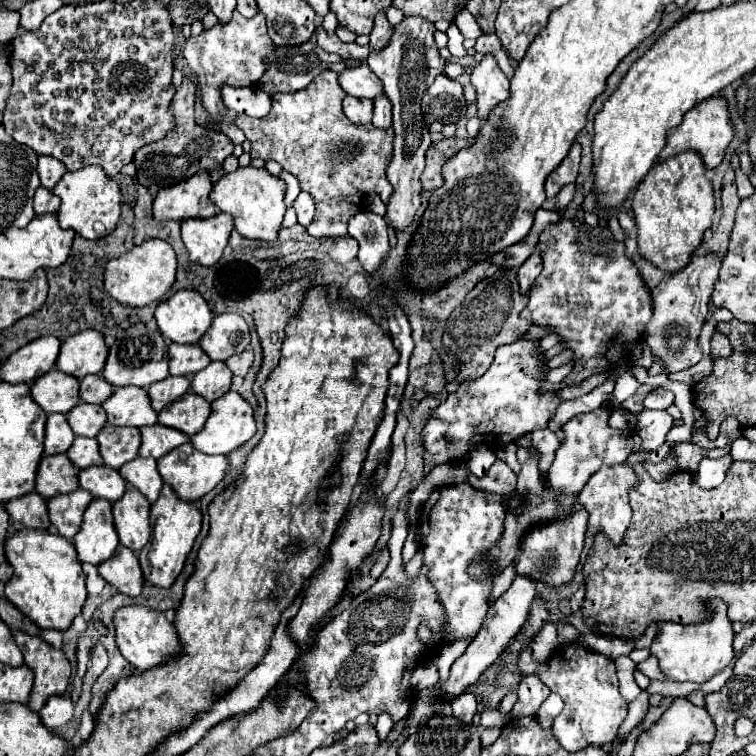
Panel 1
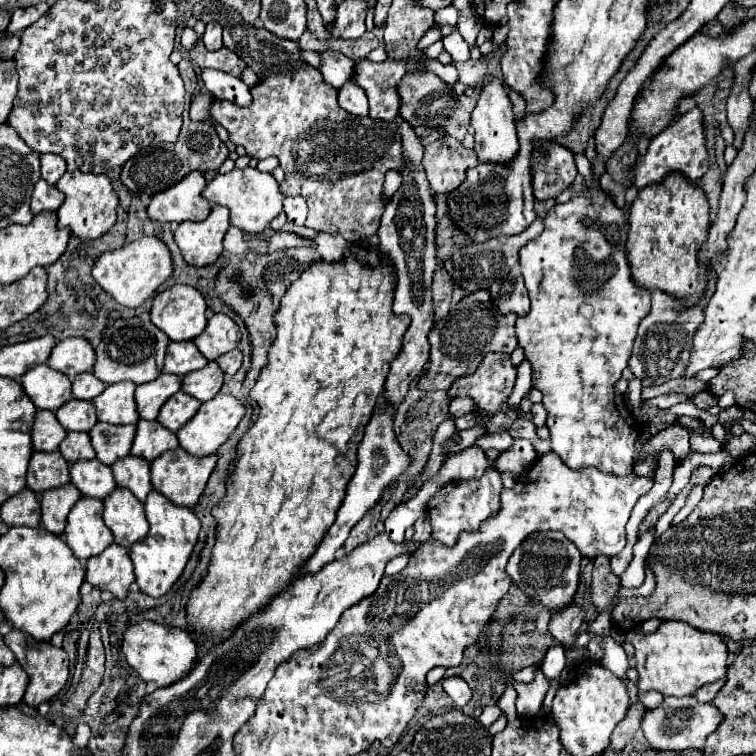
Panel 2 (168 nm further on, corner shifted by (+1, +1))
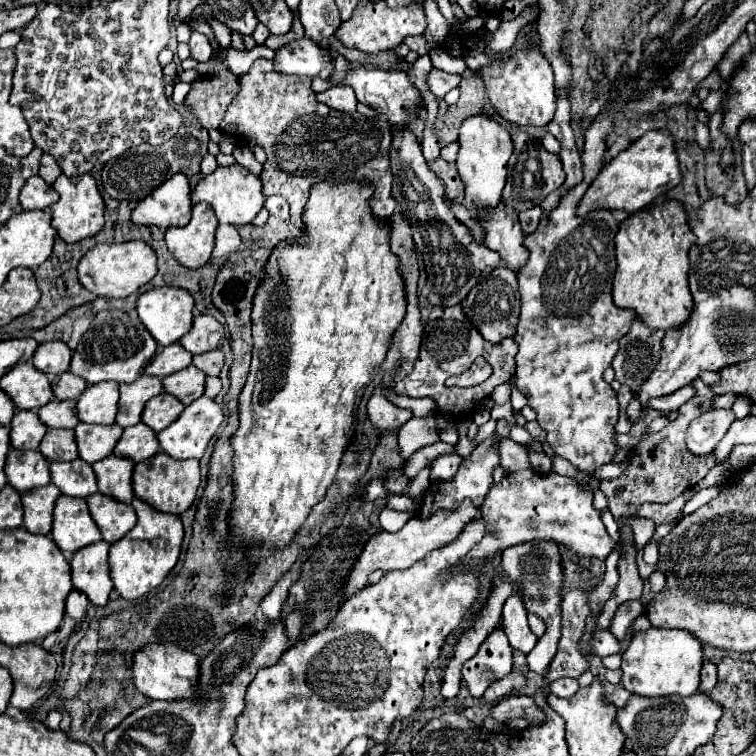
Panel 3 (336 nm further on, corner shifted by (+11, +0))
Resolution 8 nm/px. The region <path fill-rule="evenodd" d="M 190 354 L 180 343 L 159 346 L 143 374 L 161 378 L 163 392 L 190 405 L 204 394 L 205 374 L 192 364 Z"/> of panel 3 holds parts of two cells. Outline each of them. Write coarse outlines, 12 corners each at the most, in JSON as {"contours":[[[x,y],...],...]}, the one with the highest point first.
{"contours":[[[180,343],[159,346],[143,374],[163,378],[192,364]],[[194,364],[161,378],[163,392],[184,406],[205,392]]]}

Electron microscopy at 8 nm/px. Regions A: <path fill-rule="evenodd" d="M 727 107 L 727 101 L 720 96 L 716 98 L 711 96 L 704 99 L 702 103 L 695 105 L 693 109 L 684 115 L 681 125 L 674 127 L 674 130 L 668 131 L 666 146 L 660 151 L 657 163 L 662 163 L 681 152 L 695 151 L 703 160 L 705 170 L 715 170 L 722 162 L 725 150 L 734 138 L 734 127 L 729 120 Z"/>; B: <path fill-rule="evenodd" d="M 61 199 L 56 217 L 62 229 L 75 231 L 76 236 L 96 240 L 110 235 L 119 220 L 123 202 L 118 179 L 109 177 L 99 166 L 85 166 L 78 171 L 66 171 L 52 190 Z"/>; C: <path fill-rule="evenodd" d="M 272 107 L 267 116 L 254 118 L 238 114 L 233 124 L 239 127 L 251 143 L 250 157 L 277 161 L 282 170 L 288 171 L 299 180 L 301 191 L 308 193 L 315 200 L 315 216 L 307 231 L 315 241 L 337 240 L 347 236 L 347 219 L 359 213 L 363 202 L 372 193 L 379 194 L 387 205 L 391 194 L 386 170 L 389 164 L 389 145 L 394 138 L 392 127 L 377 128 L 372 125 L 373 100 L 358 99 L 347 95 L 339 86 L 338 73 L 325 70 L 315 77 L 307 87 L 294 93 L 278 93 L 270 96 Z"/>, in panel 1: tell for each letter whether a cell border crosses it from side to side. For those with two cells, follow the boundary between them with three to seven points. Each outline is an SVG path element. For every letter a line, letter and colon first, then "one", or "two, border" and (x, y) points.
A: one
B: one
C: two, border (346, 94), (341, 102), (342, 112), (354, 124), (371, 124)

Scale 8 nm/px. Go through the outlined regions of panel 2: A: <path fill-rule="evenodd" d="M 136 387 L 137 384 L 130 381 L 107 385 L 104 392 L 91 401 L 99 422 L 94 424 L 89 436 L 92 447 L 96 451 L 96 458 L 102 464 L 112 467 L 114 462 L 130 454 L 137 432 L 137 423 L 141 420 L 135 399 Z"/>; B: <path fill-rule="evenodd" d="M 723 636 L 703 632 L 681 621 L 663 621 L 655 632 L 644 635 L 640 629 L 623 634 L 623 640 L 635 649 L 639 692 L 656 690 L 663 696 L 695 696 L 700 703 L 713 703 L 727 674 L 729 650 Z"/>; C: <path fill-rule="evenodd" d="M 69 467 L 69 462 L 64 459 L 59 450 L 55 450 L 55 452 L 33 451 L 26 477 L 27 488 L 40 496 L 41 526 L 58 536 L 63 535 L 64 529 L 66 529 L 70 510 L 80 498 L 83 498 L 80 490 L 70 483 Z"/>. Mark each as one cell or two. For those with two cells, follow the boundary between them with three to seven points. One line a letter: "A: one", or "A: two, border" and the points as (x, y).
A: two, border (99, 422), (115, 424), (134, 423), (136, 425)
B: two, border (724, 678), (721, 677), (715, 681), (705, 683), (693, 695)
C: two, border (69, 482), (64, 483), (60, 487), (47, 489), (40, 496)

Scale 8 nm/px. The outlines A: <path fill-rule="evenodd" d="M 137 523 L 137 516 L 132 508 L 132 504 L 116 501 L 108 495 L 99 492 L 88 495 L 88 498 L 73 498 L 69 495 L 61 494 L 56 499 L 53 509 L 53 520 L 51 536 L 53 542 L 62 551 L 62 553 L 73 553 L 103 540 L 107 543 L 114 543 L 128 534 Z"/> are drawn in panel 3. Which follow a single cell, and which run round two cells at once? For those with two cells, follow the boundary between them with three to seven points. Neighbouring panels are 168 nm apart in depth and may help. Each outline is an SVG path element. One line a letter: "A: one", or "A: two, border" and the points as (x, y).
A: two, border (85, 498), (91, 519), (103, 539)

